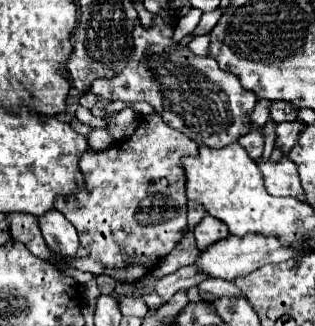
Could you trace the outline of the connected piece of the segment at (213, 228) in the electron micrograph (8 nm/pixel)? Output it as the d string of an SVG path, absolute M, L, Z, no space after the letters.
M202 217L202 221L194 227L194 237L196 237L196 245L198 249L206 249L210 247L214 241L220 241L224 237L228 237L228 229L226 225L222 225L222 221L214 219L214 217Z

